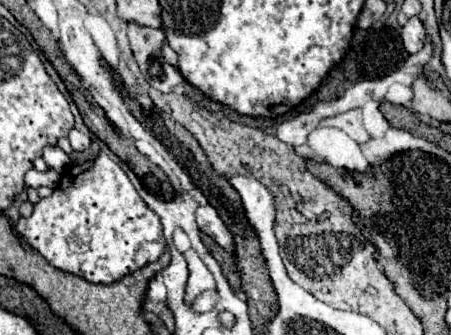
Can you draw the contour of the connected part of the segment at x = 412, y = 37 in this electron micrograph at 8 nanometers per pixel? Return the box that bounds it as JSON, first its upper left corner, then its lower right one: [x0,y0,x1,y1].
[401,18,425,54]

